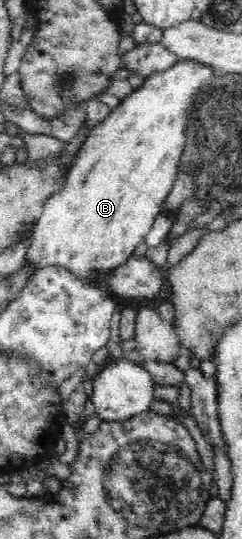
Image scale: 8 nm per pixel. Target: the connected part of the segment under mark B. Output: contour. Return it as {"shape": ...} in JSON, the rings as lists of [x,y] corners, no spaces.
{"shape":[[[178,58],[168,70],[144,78],[144,84],[138,90],[133,88],[127,94],[130,96],[110,110],[109,116],[90,130],[75,154],[66,174],[66,184],[44,204],[30,236],[27,264],[33,264],[36,269],[61,266],[94,284],[98,274],[106,274],[126,264],[136,248],[145,242],[146,234],[160,214],[160,206],[172,190],[185,149],[188,112],[192,110],[199,90],[214,77],[215,70],[209,66]]]}

